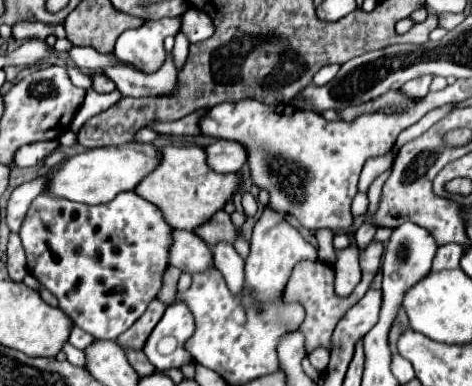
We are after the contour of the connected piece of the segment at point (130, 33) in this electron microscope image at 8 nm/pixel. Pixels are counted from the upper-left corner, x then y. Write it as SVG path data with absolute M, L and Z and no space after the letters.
M181 16L149 20L139 28L125 30L115 42L115 54L135 64L143 73L156 72L165 62L163 38L175 36L181 30Z

